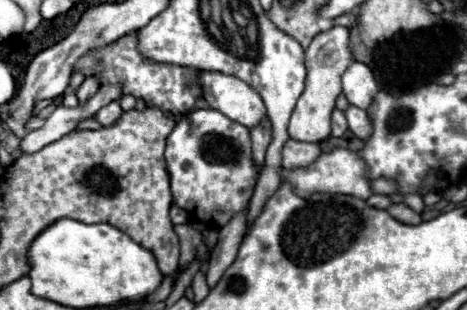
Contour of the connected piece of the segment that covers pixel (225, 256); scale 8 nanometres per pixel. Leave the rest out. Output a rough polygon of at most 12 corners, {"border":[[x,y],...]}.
{"border":[[240,212],[218,232],[206,284],[216,288],[236,260],[244,238],[246,212]]}

